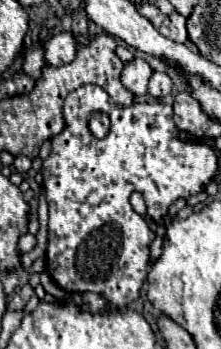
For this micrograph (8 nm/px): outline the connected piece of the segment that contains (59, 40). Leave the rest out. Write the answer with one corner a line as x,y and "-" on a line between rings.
58,31
44,45
44,49
46,49
46,63
52,65
52,67
60,67
60,65
66,65
66,63
76,59
78,41
76,41
74,33

